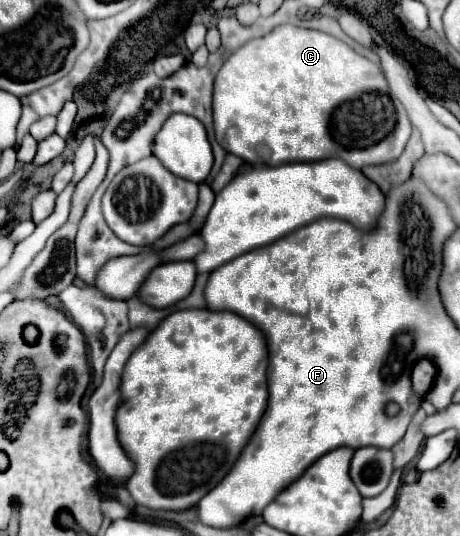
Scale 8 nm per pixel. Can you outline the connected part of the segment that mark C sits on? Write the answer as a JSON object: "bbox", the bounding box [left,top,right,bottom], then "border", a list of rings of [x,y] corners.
{"bbox":[213,25,411,169],"border":[[[279,25],[229,55],[215,77],[213,113],[217,143],[249,165],[281,165],[337,157],[361,169],[397,159],[411,135],[409,121],[391,101],[387,81],[375,63],[327,33],[295,25]]]}

